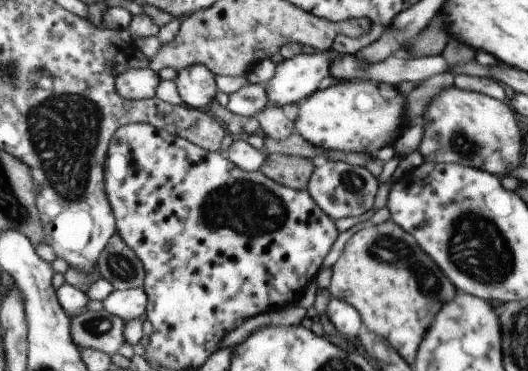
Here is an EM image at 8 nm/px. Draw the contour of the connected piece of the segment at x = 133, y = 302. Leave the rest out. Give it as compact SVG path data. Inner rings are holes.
M141 288L112 290L102 304L102 310L127 322L141 317L146 309L147 297Z

